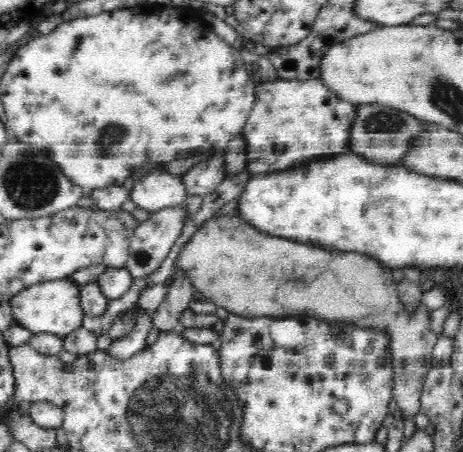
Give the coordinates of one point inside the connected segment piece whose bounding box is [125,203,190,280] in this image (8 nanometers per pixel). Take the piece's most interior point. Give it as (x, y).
(153, 240)

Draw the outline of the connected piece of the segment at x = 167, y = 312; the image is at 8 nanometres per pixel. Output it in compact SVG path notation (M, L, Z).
M178 272L168 287L162 303L151 315L153 327L159 332L179 332L176 326L180 324L180 316L184 310L188 310L190 302L197 294L186 273L182 275Z

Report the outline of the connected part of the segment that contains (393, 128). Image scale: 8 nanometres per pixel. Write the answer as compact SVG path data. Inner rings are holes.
M364 104L355 110L355 119L350 127L349 150L374 164L398 165L409 148L408 142L422 131L423 121L407 112L388 106Z

